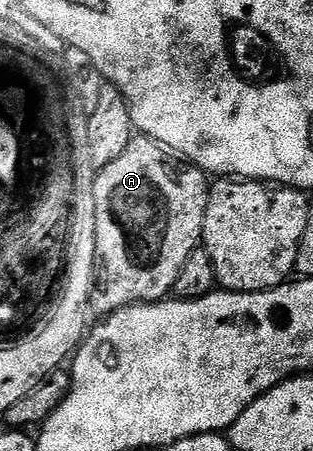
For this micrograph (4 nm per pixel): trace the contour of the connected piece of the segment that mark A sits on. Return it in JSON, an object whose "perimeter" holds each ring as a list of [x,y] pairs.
{"perimeter":[[[146,136],[132,137],[129,148],[113,164],[105,164],[105,168],[98,170],[91,186],[96,204],[97,269],[89,306],[94,313],[96,310],[99,316],[106,316],[126,306],[157,302],[174,291],[181,264],[189,260],[194,250],[200,249],[208,189],[208,175],[198,166],[176,160]]]}

